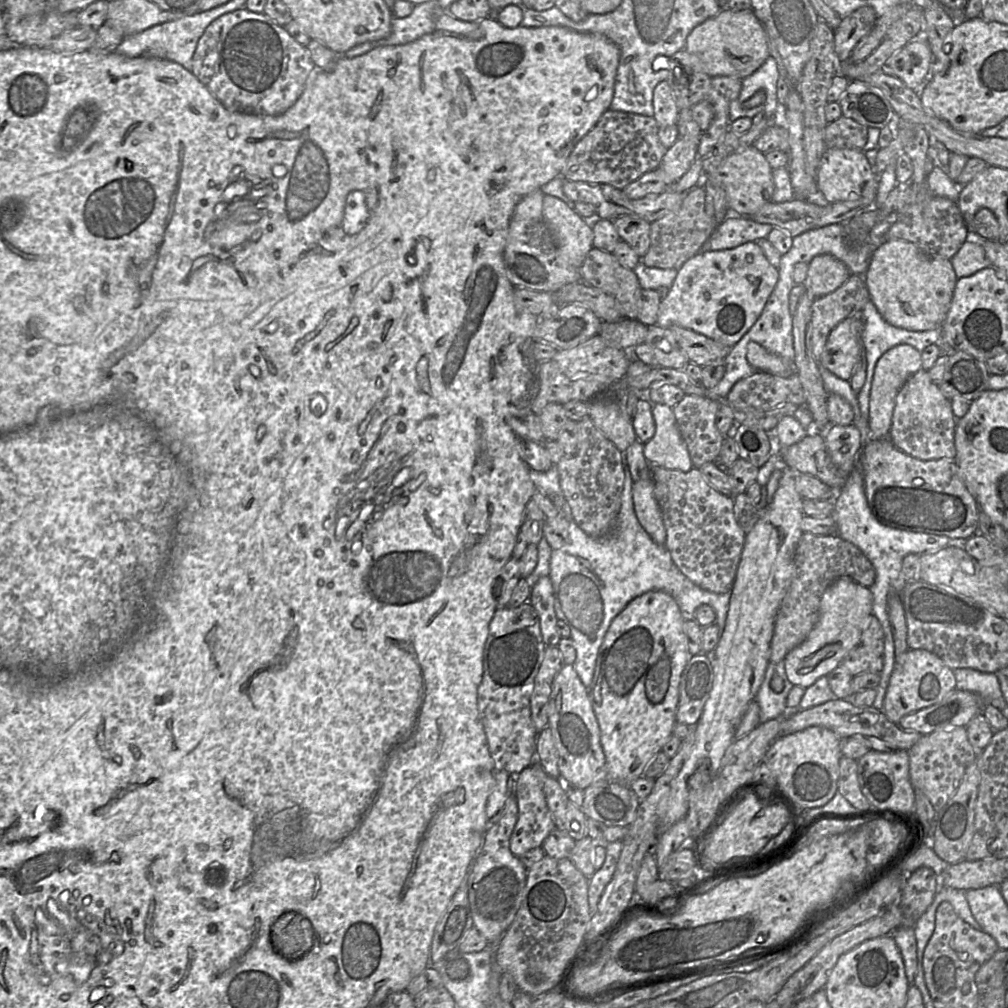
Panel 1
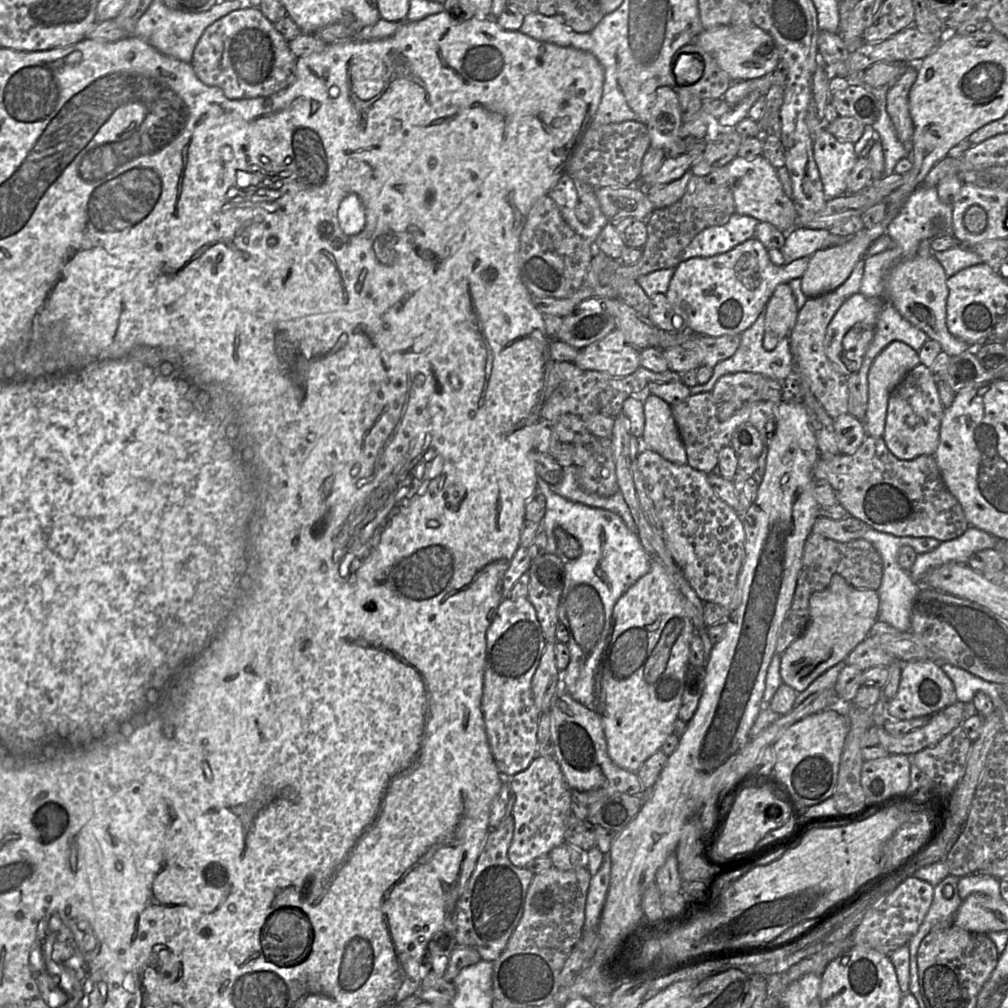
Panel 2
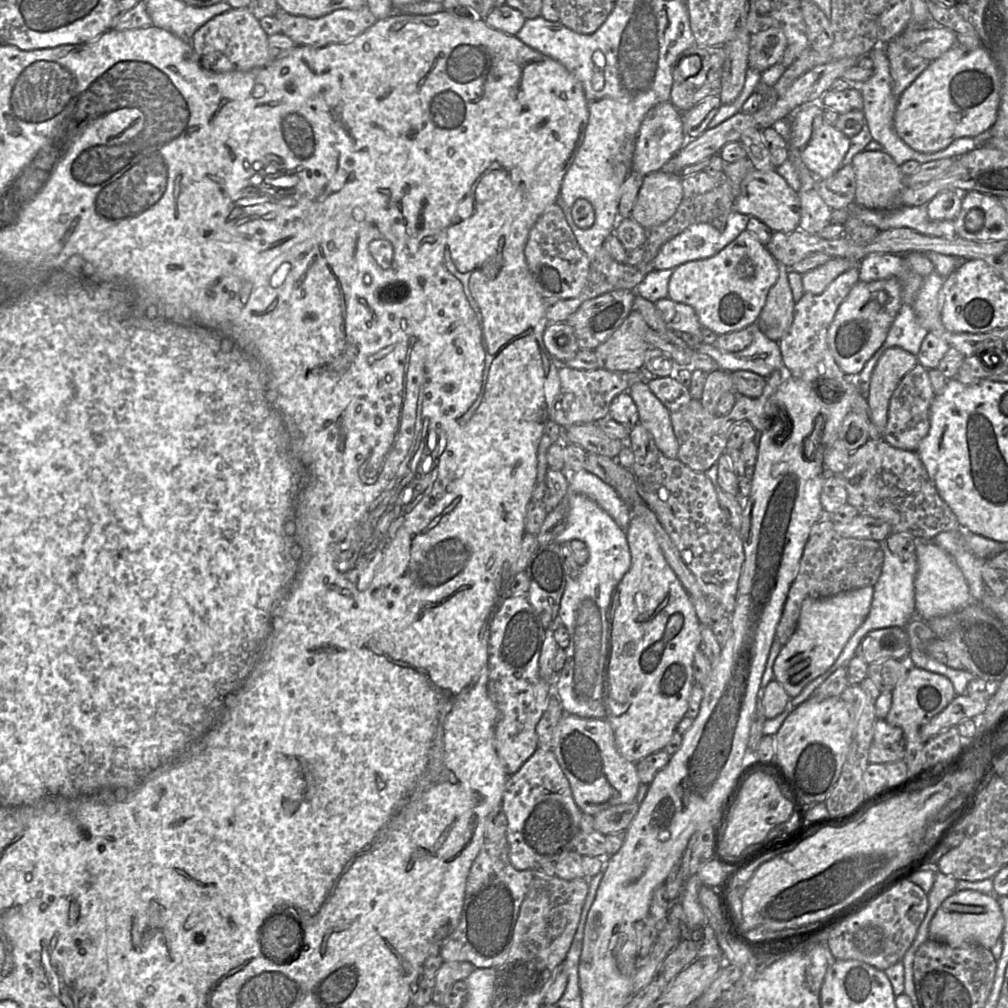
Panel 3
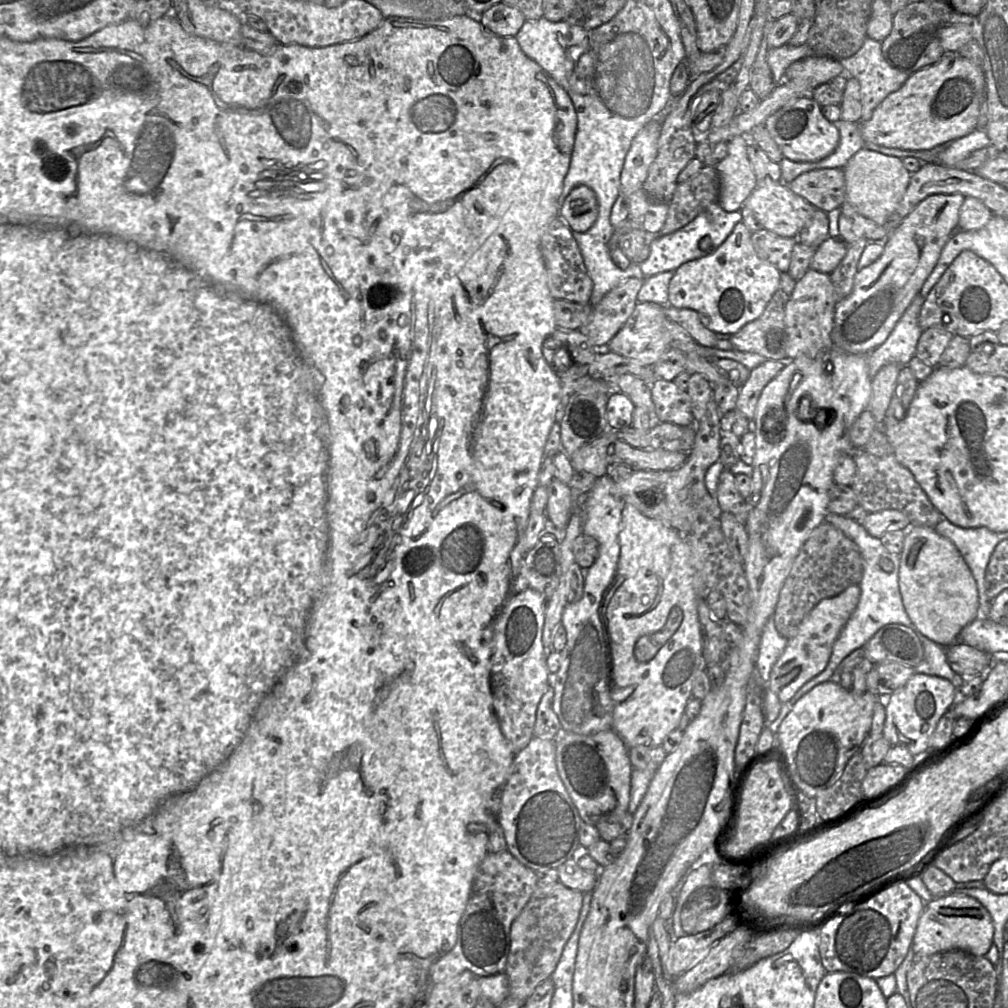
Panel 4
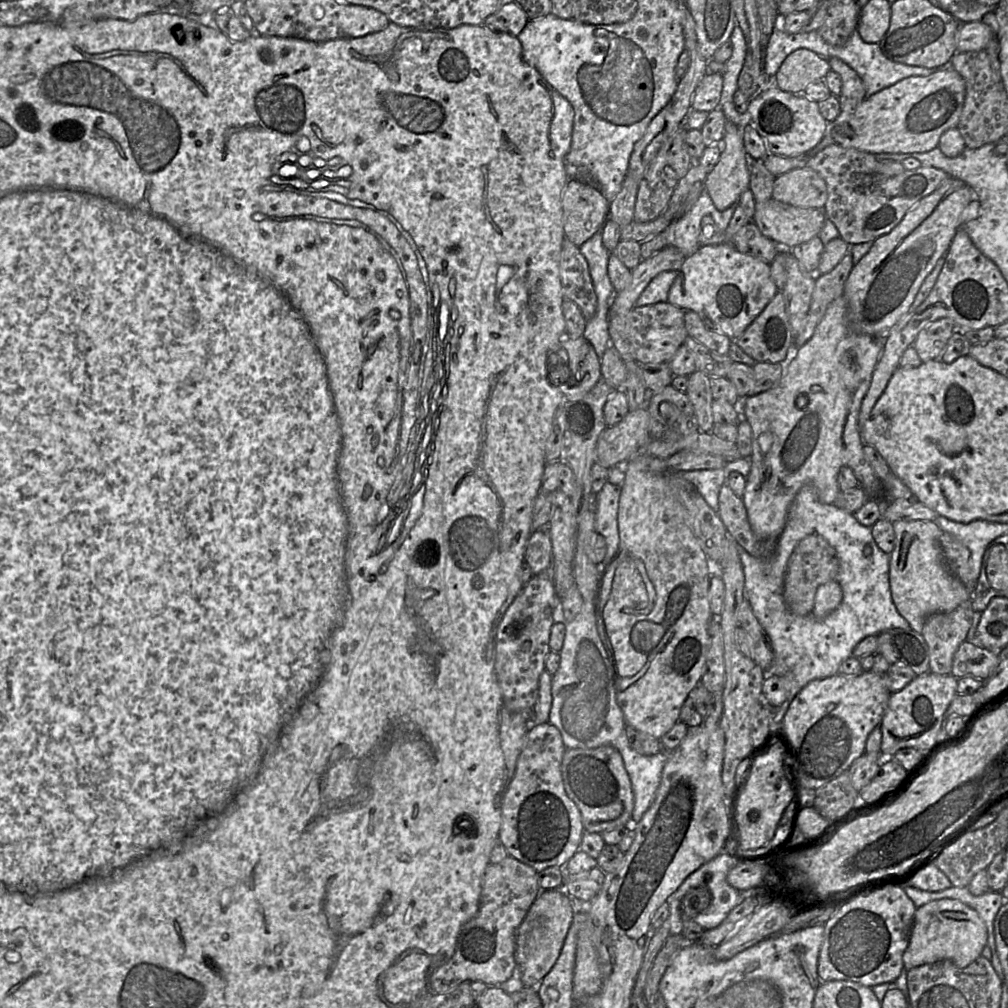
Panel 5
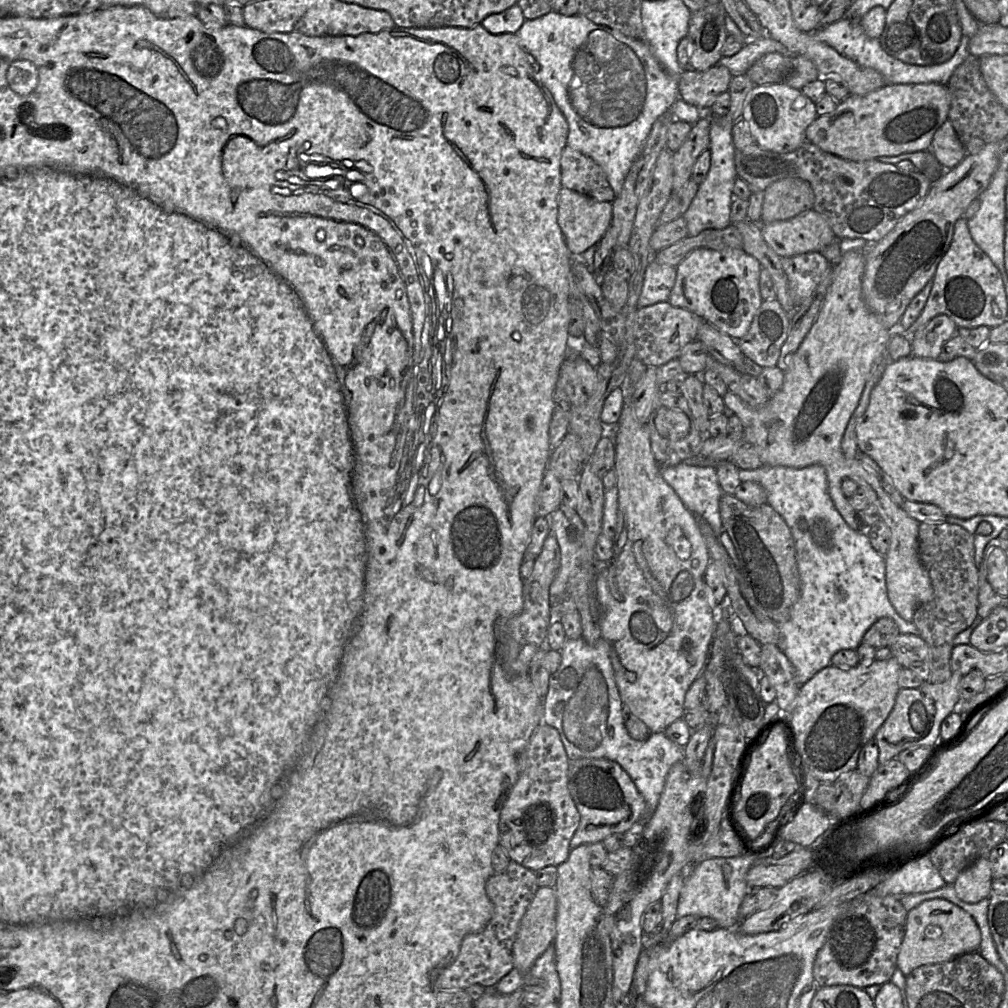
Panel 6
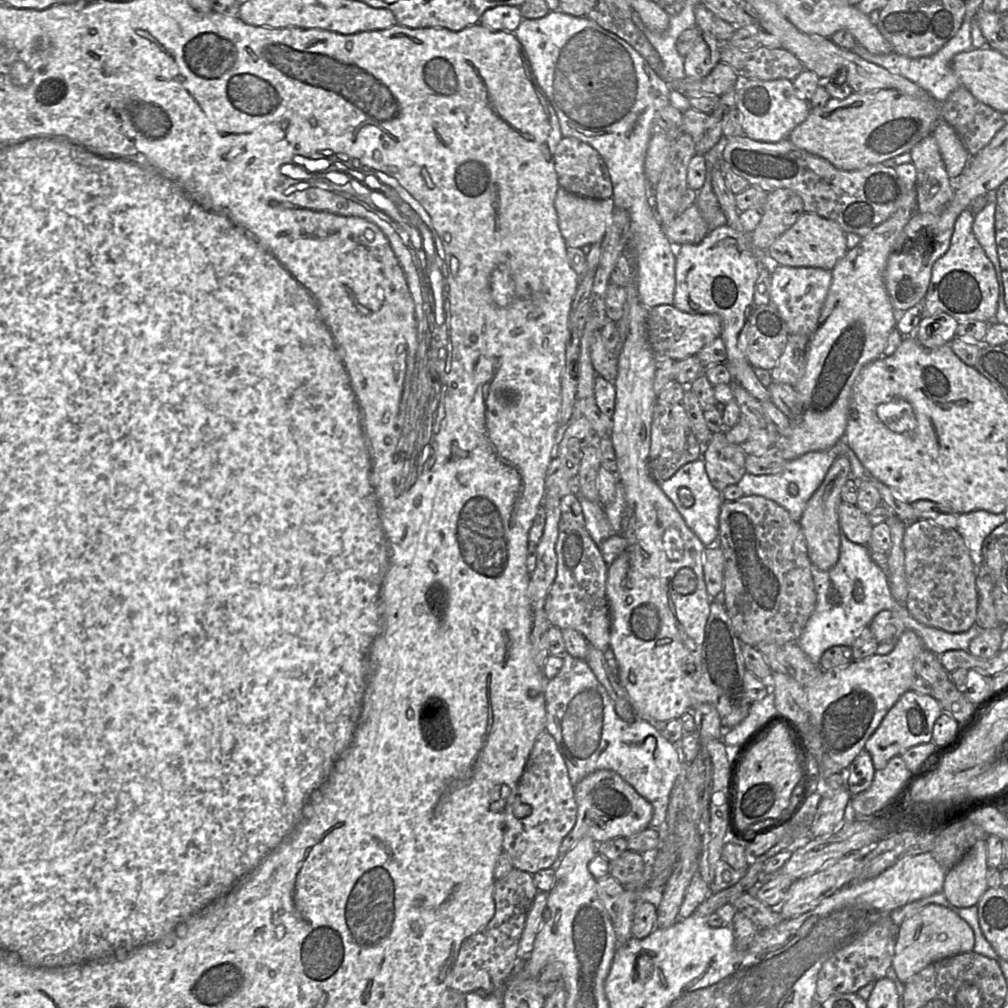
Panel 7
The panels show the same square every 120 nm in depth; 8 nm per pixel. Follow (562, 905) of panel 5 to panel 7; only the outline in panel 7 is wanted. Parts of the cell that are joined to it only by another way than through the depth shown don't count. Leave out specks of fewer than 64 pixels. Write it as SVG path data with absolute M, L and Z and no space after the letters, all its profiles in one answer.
M538 891L528 911L517 951L519 959L527 959L533 950L536 936L546 919L548 893Z

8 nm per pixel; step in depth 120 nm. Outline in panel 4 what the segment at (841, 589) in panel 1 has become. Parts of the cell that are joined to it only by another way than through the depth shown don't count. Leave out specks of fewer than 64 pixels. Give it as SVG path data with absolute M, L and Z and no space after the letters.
M851 585L837 596L821 600L804 617L796 636L788 639L788 645L774 664L768 682L782 703L788 702L806 682L826 668L833 644L857 607L860 592L858 585Z

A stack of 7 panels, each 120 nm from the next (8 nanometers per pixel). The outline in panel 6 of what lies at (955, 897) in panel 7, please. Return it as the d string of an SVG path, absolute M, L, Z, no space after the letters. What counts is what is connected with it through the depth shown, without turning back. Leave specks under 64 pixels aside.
M982 857L965 869L952 884L958 898L966 903L978 903L989 898L992 891L992 870L988 857Z

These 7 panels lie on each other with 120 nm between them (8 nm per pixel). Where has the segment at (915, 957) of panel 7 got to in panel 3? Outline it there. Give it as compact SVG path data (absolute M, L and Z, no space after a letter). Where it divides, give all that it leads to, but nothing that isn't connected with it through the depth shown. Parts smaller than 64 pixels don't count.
M957 890L943 901L929 924L930 940L950 947L980 945L991 949L1001 937L1004 917L995 898L973 890Z

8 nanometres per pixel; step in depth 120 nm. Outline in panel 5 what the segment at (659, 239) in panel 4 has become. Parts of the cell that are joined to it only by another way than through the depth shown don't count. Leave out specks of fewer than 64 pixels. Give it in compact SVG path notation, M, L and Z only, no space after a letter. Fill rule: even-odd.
M704 189L691 209L681 217L675 218L661 232L665 237L666 245L676 247L685 256L689 256L702 246L728 242L725 229L737 205L738 203L734 203L720 211ZM705 215L710 215L715 223L712 237L705 237L702 233L701 220Z

